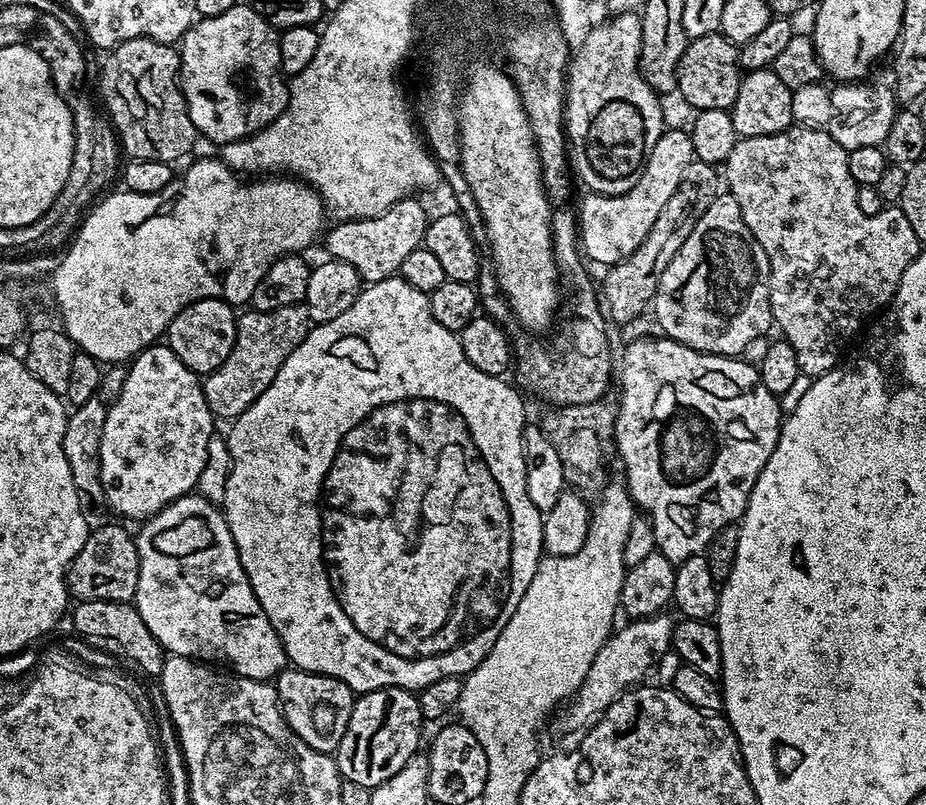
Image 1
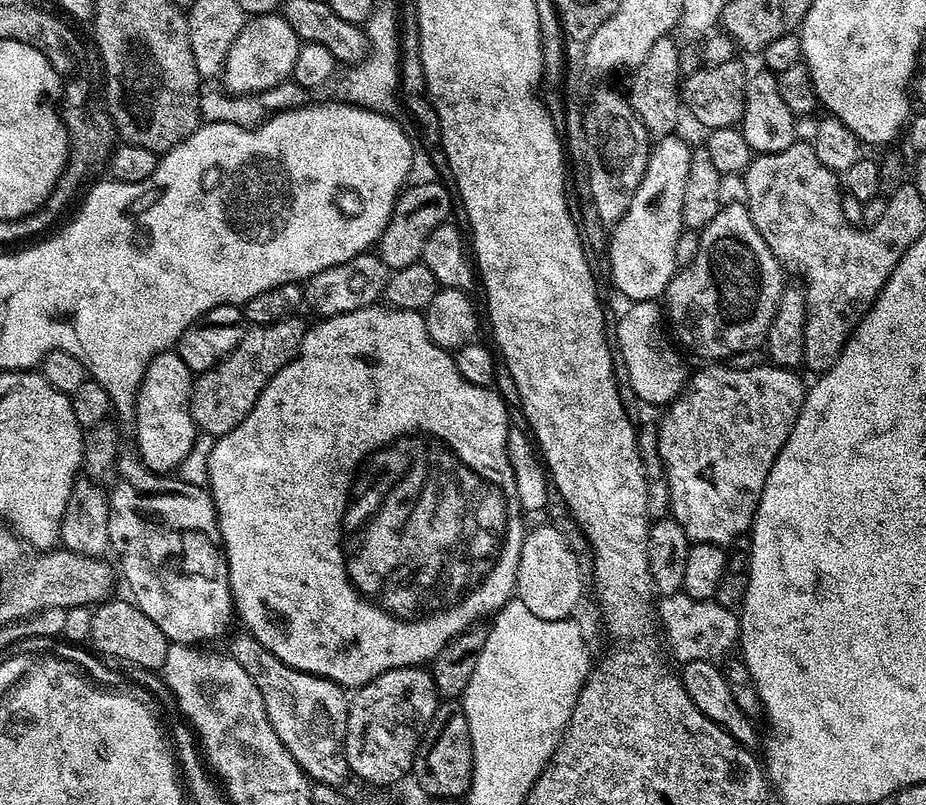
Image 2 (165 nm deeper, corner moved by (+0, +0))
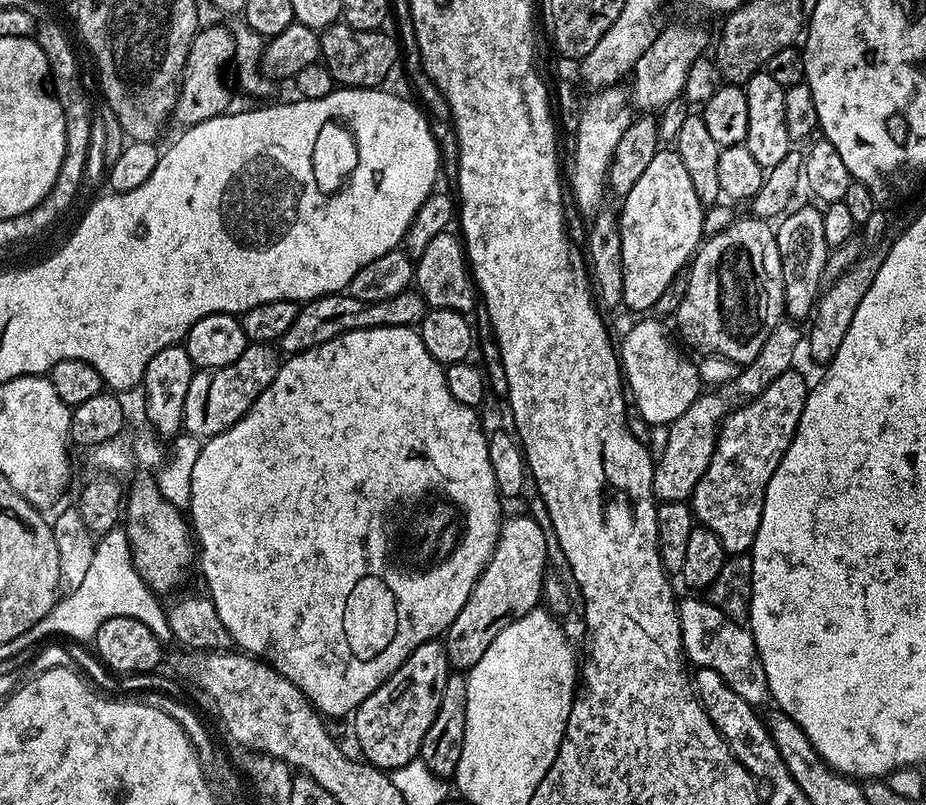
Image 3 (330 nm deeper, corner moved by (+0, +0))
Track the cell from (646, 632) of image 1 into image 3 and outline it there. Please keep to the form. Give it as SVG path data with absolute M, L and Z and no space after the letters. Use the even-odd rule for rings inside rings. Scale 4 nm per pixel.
M692 594L689 600L681 599L680 609L680 637L684 647L684 655L689 661L693 660L696 668L709 668L718 670L722 678L732 689L742 694L746 702L753 706L769 703L770 693L766 682L766 670L760 661L756 643L751 631L743 623L726 618L718 606L711 604L707 598Z

